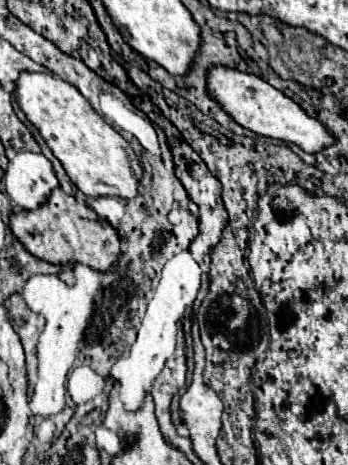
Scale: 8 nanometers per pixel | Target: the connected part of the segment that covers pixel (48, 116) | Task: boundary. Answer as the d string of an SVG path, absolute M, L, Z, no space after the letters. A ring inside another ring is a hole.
M22 72L16 82L16 96L18 106L38 128L78 190L90 198L120 196L130 200L138 194L142 168L136 152L100 114L92 110L78 88L52 74Z

